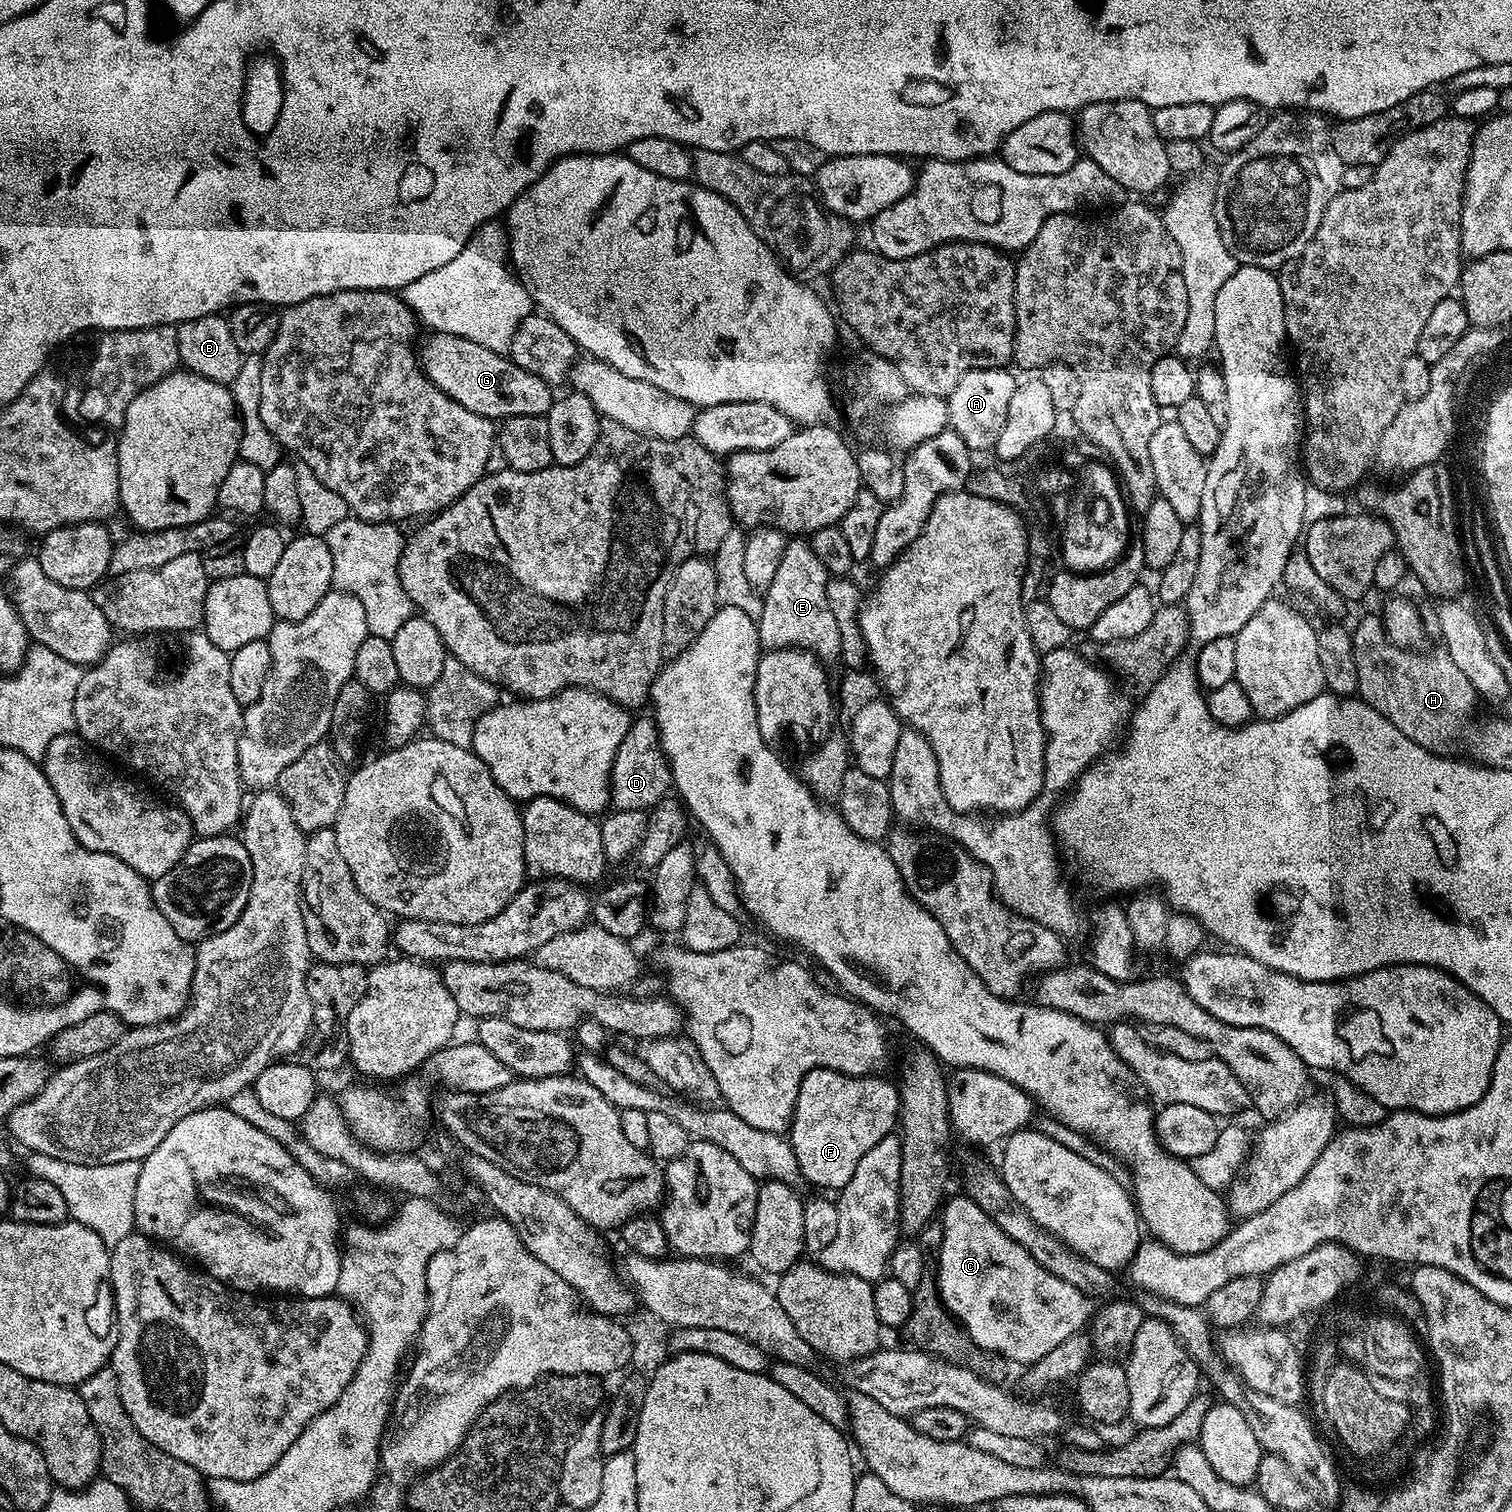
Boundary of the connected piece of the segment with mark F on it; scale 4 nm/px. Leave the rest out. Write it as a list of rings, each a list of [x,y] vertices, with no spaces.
[[[815,1068],[806,1074],[802,1086],[798,1088],[798,1102],[792,1115],[790,1141],[797,1166],[801,1168],[805,1181],[820,1188],[842,1190],[854,1178],[862,1154],[873,1148],[882,1138],[893,1135],[900,1115],[900,1090],[895,1083],[879,1080],[879,1075],[847,1076],[845,1072],[835,1072],[829,1068]]]

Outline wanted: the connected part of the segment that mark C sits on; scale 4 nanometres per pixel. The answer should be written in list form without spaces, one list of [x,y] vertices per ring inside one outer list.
[[[959,1194],[951,1200],[952,1197],[942,1208],[944,1237],[938,1249],[938,1287],[944,1307],[964,1325],[975,1344],[982,1346],[987,1353],[998,1353],[1013,1365],[1027,1366],[1050,1354],[1054,1346],[1077,1335],[1083,1329],[1080,1327],[1089,1323],[1089,1297],[1062,1278],[1048,1273],[1018,1242],[1007,1237],[969,1196]]]

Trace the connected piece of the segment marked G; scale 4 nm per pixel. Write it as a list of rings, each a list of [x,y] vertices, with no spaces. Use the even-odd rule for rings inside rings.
[[[433,331],[418,348],[418,363],[421,372],[430,383],[437,384],[458,406],[474,410],[487,420],[499,422],[511,416],[547,417],[554,399],[553,385],[542,378],[522,370],[507,355],[486,350],[470,338]]]

